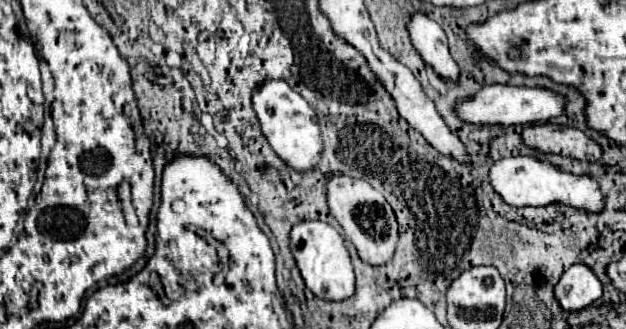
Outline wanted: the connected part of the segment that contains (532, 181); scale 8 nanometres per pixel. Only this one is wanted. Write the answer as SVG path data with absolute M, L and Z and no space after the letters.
M530 155L498 159L490 167L490 181L496 193L500 193L502 199L514 207L524 207L524 205L546 207L552 203L562 203L584 213L600 213L604 209L604 193L594 177L562 171L558 165L544 163Z

